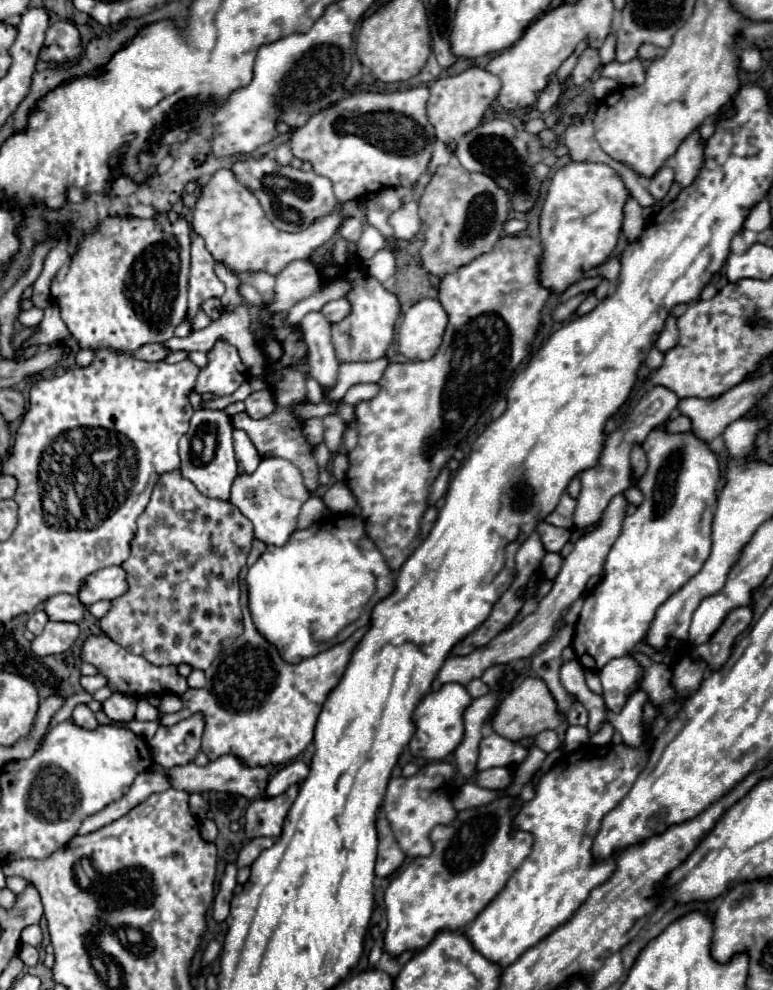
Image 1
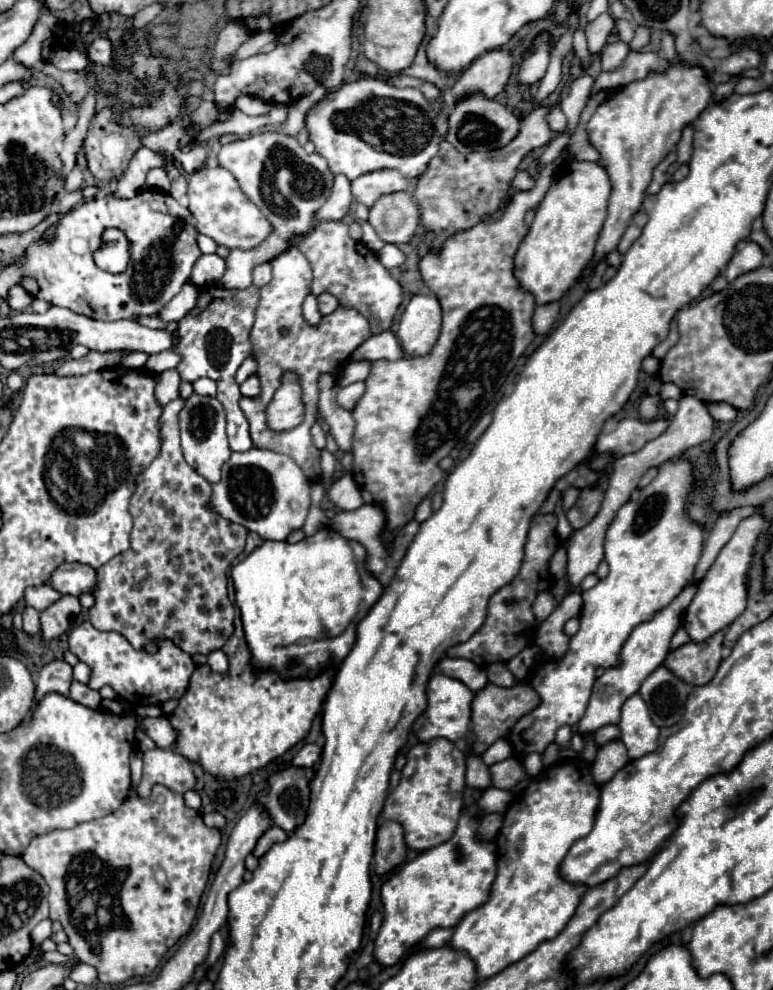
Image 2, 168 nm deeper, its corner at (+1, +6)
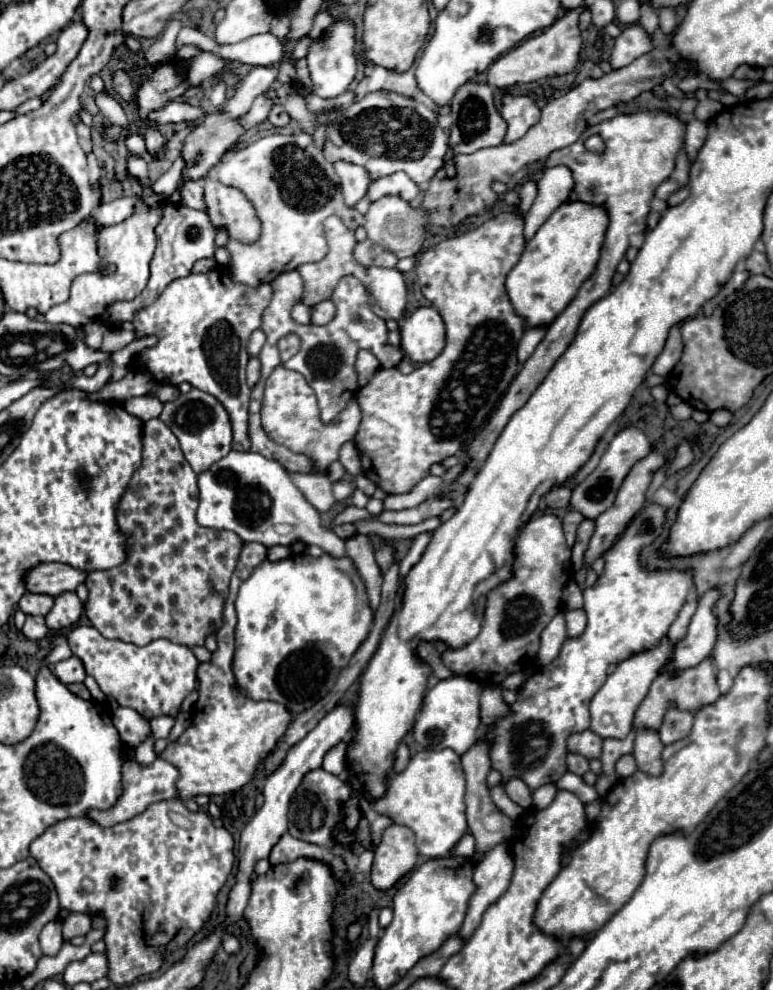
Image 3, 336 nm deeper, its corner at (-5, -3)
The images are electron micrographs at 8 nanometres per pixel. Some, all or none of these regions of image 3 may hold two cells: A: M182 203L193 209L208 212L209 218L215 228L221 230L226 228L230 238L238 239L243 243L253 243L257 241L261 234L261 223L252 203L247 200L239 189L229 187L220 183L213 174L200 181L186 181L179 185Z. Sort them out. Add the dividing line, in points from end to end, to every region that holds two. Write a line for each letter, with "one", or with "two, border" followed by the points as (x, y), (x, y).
A: two, border (204, 180), (203, 200), (208, 211)

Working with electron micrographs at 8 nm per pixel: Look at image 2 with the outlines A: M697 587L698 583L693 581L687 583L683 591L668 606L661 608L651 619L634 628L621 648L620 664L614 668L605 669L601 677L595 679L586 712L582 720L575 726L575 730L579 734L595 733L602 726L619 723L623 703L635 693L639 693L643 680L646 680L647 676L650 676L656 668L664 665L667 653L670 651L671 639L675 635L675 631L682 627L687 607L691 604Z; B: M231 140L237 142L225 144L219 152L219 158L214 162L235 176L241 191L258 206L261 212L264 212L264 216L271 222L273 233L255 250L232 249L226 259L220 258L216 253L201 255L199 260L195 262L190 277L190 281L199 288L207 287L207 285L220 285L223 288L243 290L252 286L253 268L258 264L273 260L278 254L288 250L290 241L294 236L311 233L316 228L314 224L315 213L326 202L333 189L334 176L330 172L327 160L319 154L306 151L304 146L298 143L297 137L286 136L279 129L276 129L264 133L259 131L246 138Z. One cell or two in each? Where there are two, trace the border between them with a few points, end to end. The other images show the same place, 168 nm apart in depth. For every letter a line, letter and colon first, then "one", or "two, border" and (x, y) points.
A: one
B: two, border (226, 259), (226, 267), (217, 282), (218, 284)

